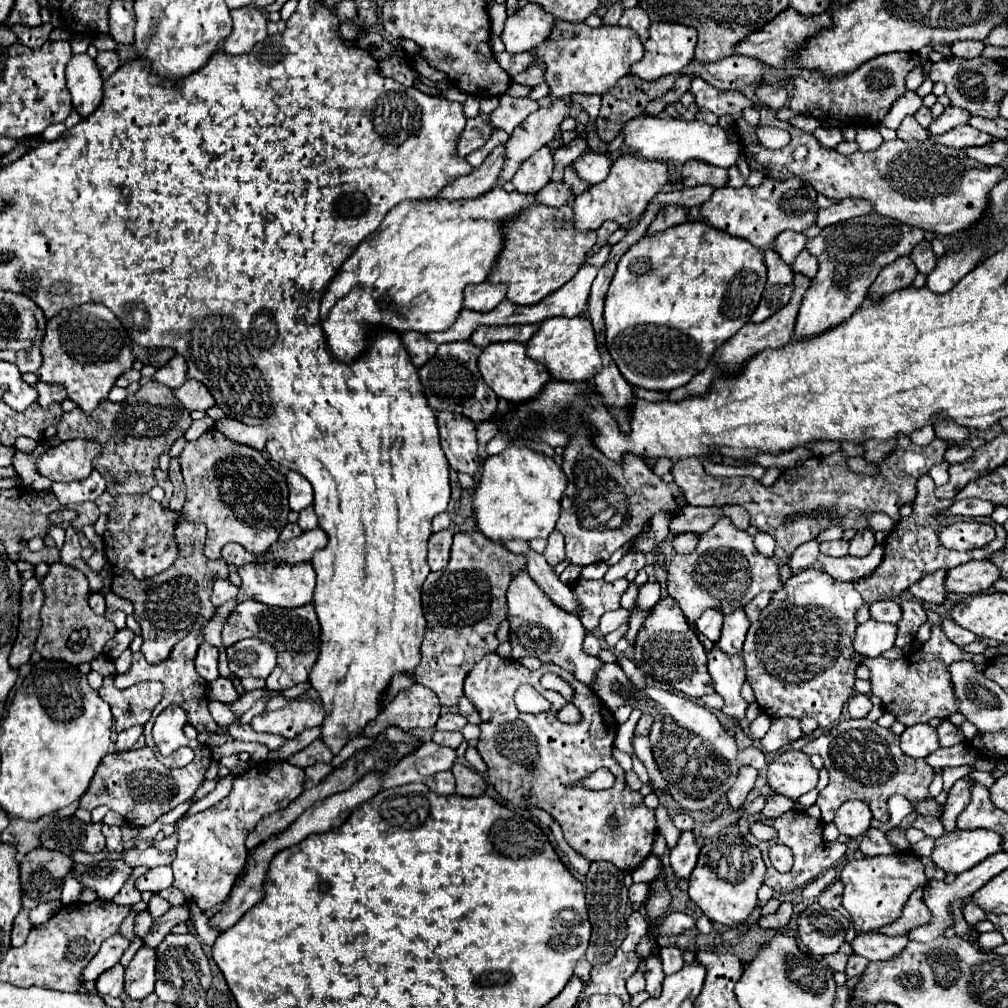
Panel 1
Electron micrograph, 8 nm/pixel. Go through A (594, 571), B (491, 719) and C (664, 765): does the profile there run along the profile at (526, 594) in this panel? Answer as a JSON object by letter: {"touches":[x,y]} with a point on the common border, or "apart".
{"A":"apart","B":{"touches":[570,673]},"C":{"touches":[597,674]}}

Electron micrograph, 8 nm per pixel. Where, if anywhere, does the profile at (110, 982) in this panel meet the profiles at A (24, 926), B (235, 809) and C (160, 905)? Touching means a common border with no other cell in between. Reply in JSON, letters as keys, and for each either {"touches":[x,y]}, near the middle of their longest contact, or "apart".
{"A":"apart","B":"apart","C":"apart"}

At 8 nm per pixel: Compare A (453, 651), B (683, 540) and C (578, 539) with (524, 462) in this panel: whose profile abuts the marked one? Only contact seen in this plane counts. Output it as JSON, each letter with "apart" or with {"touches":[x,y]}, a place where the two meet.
{"A":{"touches":[488,537]},"B":"apart","C":{"touches":[562,496]}}

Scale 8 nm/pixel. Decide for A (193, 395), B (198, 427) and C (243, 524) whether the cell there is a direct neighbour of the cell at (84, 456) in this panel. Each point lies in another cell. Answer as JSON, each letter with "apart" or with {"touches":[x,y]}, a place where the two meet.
{"A":"apart","B":"apart","C":"apart"}

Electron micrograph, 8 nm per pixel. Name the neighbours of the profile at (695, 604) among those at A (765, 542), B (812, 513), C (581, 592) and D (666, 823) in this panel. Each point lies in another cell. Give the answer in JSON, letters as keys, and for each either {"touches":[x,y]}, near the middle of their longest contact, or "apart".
{"A":{"touches":[758,550]},"B":{"touches":[777,560]},"C":"apart","D":"apart"}

